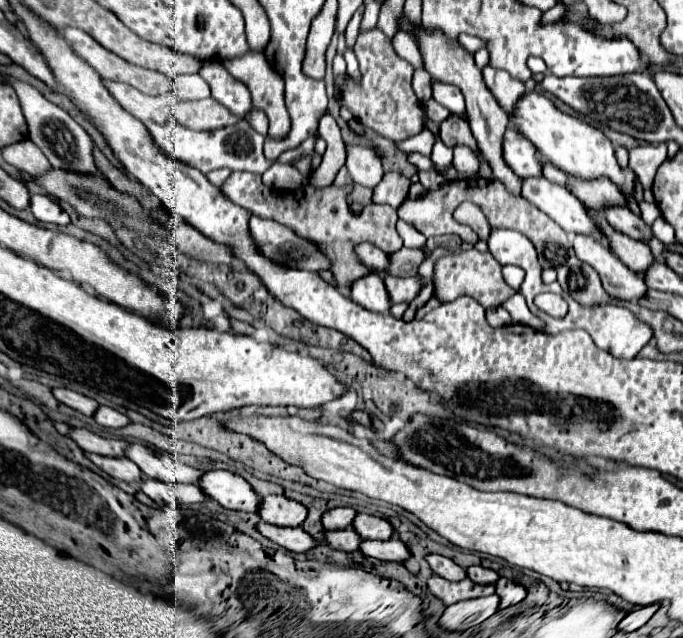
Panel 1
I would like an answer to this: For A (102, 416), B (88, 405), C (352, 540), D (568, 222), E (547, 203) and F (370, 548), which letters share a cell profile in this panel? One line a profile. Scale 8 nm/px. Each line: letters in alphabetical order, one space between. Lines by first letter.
A
B
C
D E
F

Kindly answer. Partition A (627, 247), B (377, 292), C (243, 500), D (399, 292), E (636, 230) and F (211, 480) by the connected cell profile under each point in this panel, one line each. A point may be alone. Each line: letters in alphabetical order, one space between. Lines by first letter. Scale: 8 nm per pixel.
A
B
C F
D
E

